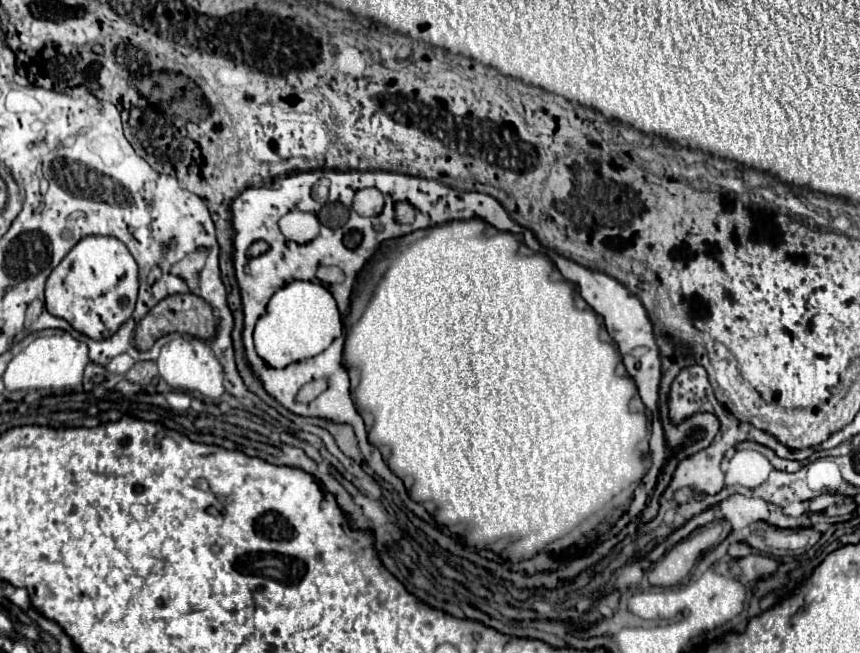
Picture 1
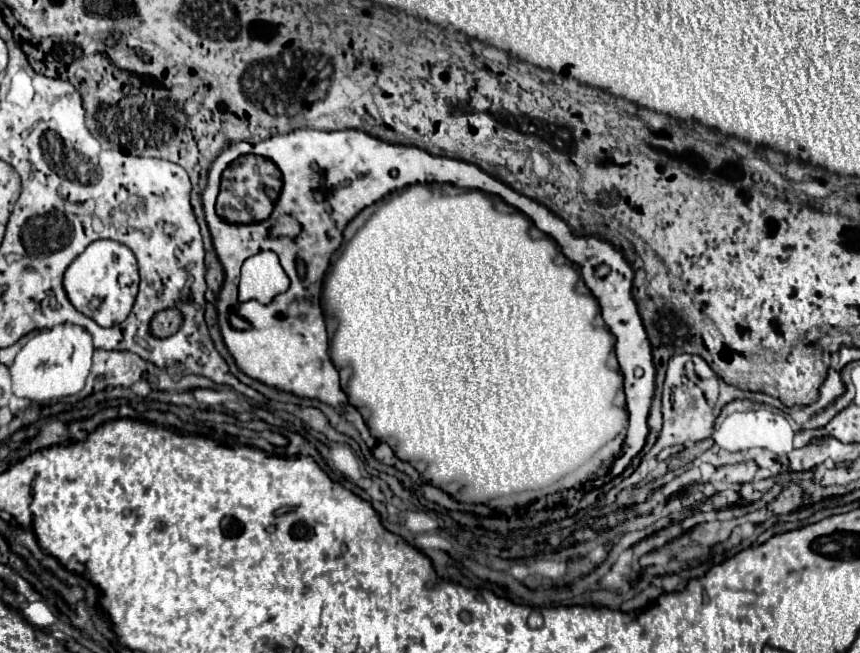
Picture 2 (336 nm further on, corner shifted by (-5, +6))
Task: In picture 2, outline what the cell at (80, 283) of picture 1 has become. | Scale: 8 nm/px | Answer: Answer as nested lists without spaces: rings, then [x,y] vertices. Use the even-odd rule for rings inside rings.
[[[110,239],[94,241],[78,255],[64,273],[64,289],[70,303],[86,317],[96,321],[100,327],[112,327],[122,323],[136,299],[138,293],[138,263],[134,253]]]

